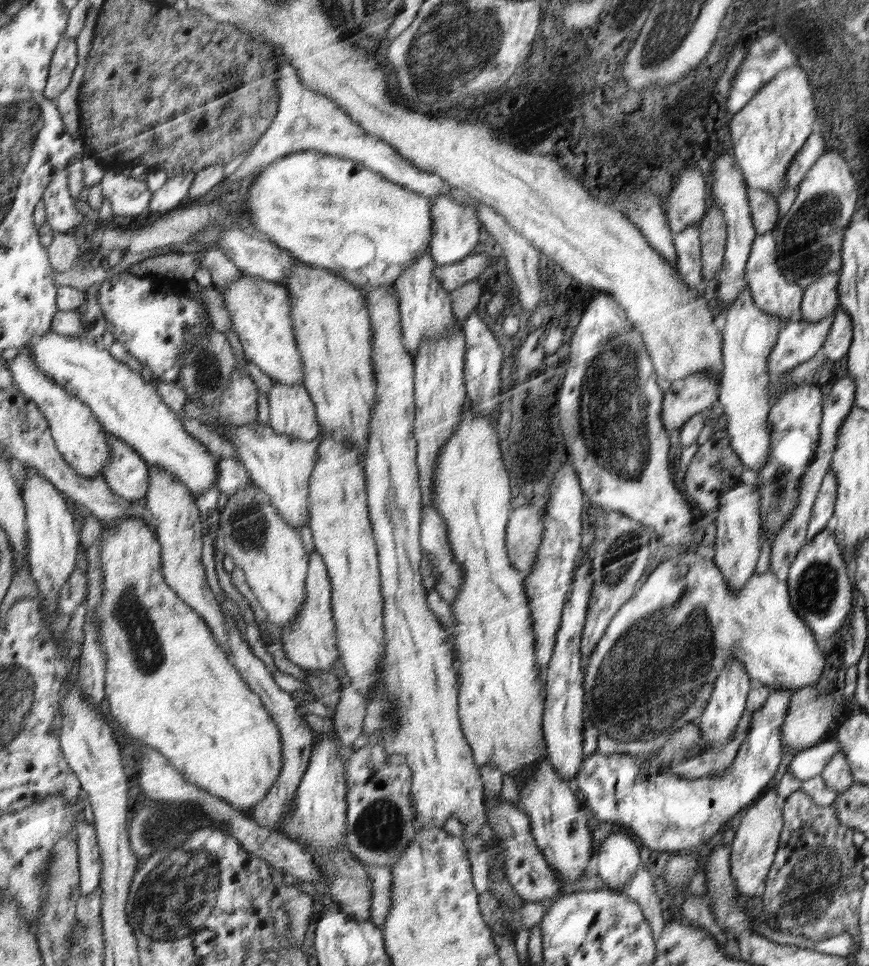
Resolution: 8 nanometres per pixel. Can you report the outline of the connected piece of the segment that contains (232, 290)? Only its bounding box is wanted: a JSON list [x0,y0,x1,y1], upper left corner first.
[219,272,305,384]

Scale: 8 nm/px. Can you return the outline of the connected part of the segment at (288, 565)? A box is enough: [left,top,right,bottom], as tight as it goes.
[219,483,309,627]

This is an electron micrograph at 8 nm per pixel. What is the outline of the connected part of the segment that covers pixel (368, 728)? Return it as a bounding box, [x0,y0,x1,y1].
[363,284,486,837]

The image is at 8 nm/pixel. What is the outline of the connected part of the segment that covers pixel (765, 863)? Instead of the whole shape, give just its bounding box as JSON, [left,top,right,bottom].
[730,788,783,898]

